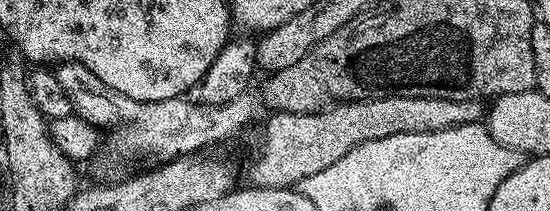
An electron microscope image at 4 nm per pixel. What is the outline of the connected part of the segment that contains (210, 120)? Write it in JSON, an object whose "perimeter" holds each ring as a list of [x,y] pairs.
{"perimeter":[[[67,62],[60,68],[62,70],[56,73],[56,78],[69,95],[75,115],[97,129],[98,133],[109,135],[103,140],[105,157],[101,160],[101,172],[105,176],[113,176],[109,178],[124,177],[128,168],[141,170],[146,166],[166,164],[180,156],[200,153],[204,144],[213,144],[216,140],[235,135],[253,116],[253,108],[245,98],[227,101],[214,108],[192,104],[180,96],[159,102],[139,102],[135,98],[127,98],[127,94],[119,94],[119,90],[111,90],[107,82],[99,82],[99,78],[95,78],[95,74],[82,64]]]}

